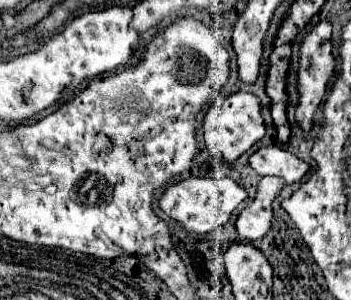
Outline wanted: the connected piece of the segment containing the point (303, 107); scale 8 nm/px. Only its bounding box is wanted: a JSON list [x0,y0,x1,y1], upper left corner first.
[296,21,334,131]

